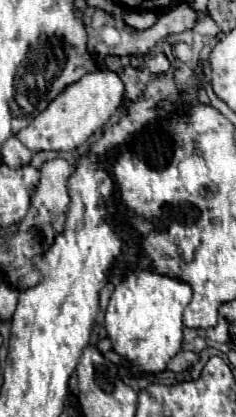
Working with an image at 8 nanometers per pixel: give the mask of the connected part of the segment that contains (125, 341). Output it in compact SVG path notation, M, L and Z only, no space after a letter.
M151 269L131 271L115 287L103 325L113 343L113 351L123 357L123 367L131 375L161 373L167 369L167 363L181 351L183 311L189 301L191 287L187 283L157 275Z

